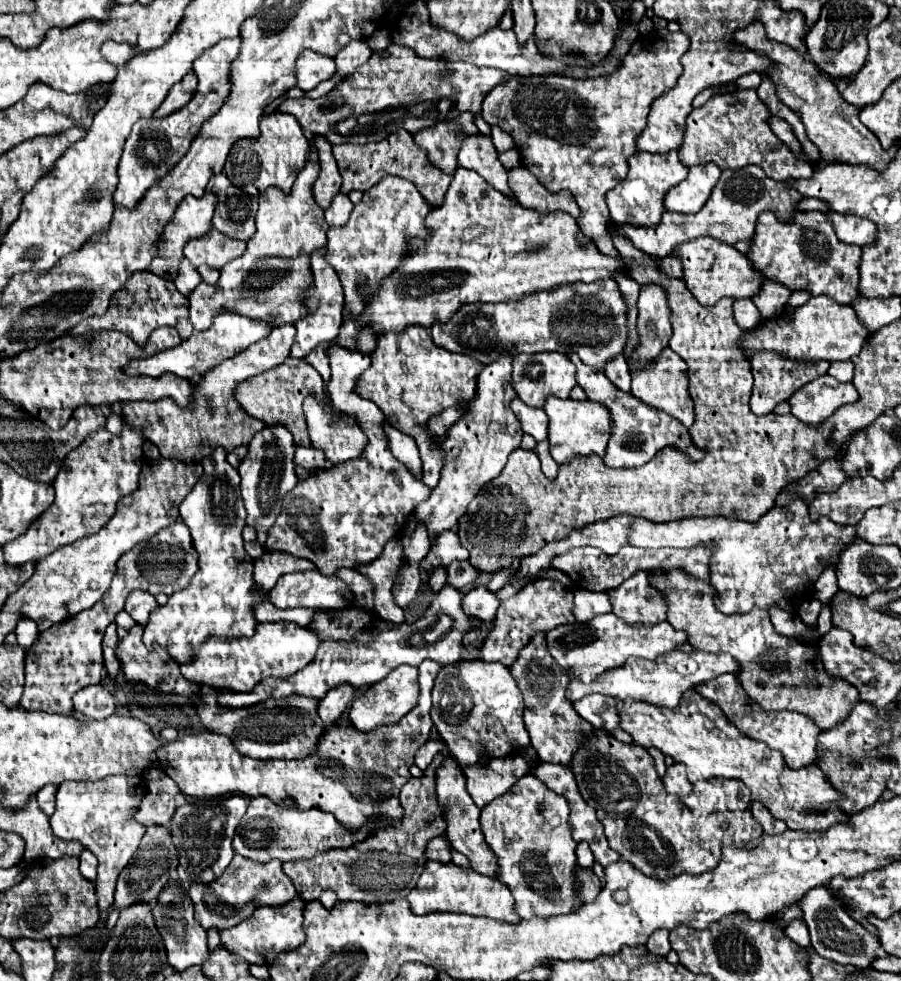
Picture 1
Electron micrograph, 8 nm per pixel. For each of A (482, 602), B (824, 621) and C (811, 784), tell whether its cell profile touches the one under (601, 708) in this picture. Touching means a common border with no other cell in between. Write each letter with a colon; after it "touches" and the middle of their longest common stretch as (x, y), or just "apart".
A: apart
B: apart
C: touches (618, 713)

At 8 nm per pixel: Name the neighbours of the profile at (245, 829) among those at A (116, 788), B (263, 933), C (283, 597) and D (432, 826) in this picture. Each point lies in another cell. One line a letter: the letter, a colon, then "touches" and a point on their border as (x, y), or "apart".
A: apart
B: apart
C: apart
D: touches (329, 848)

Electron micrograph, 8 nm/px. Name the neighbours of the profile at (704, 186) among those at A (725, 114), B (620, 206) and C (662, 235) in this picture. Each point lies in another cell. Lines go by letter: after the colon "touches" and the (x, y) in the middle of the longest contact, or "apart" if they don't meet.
A: touches (707, 162)
B: touches (674, 186)
C: touches (703, 205)

